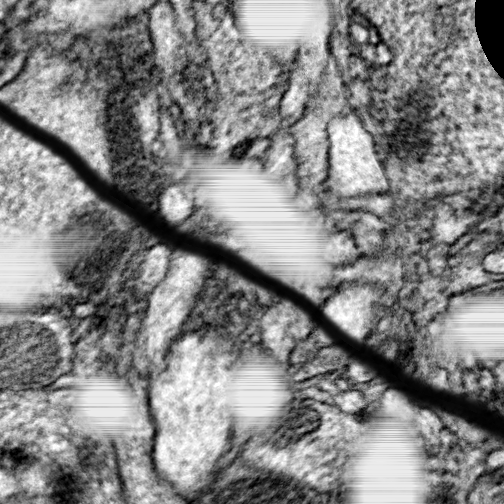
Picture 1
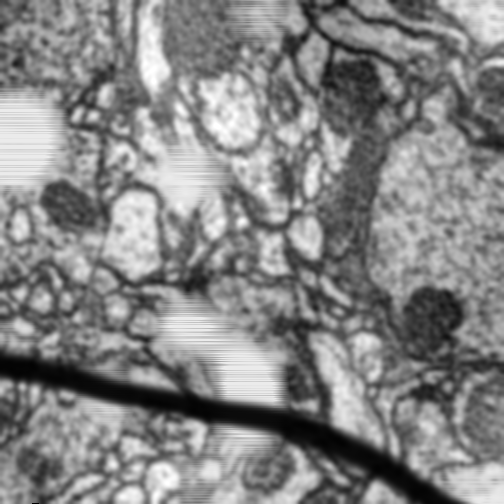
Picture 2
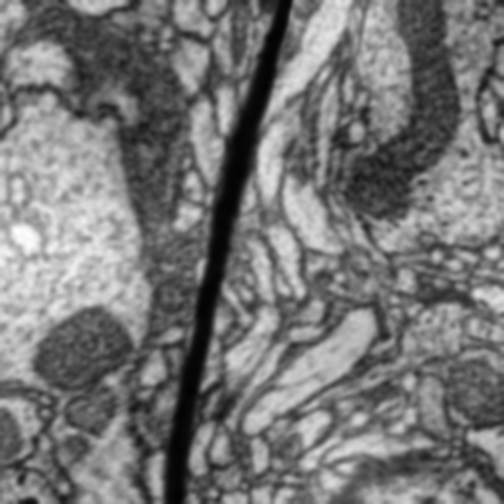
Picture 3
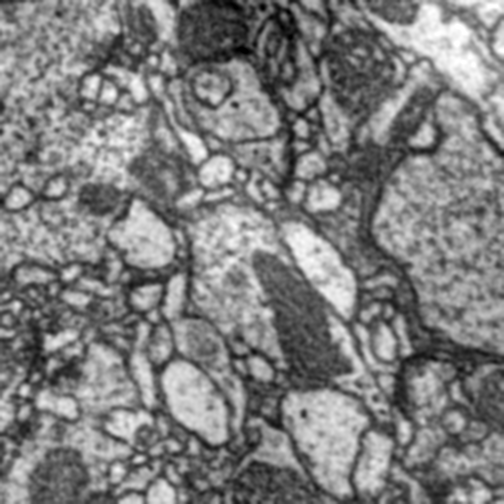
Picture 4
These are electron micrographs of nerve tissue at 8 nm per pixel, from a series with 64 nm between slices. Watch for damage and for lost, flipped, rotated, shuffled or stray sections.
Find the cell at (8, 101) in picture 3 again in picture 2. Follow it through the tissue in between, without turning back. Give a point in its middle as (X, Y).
(499, 94)

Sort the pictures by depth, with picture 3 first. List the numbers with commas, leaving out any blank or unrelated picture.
3, 1, 2, 4

